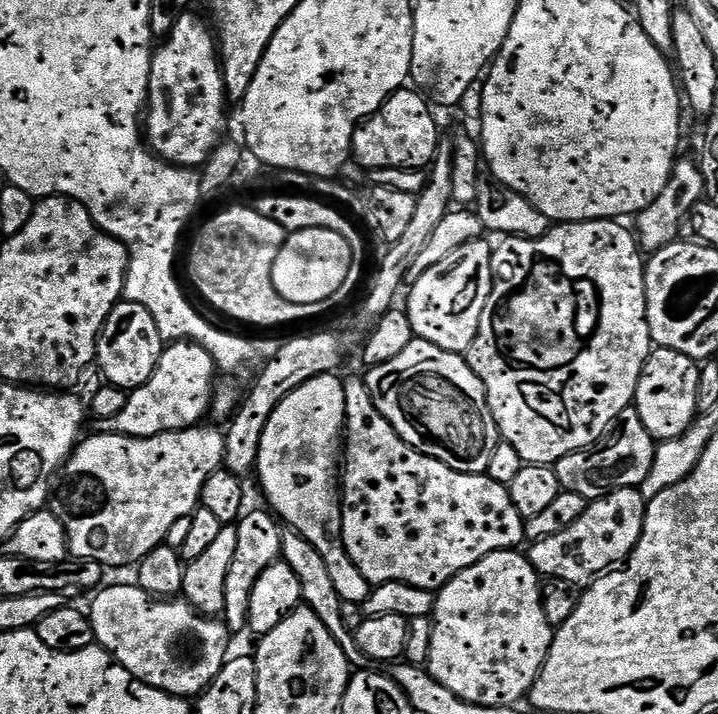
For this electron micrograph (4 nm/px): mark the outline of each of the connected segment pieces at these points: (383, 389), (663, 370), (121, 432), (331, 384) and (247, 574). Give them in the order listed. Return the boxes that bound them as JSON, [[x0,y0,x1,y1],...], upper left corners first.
[[366,338,502,473],[634,347,699,442],[110,340,218,438],[256,374,374,606],[222,511,284,634]]

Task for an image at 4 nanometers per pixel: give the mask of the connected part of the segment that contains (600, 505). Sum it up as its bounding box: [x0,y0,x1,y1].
[526,488,646,586]

